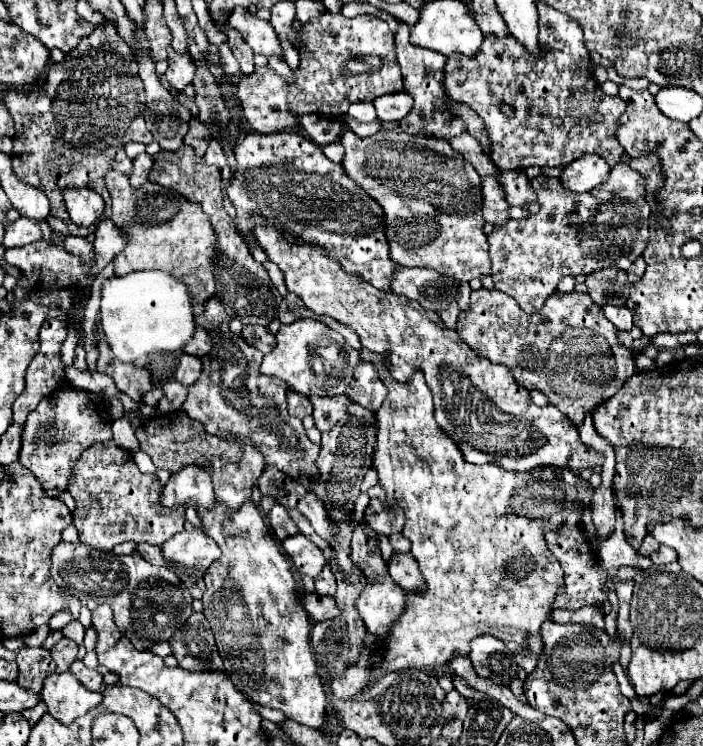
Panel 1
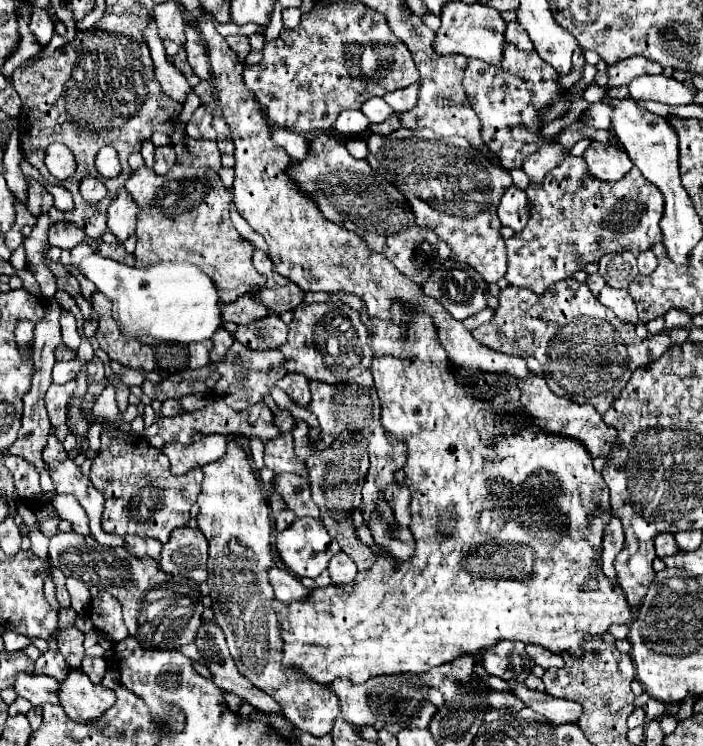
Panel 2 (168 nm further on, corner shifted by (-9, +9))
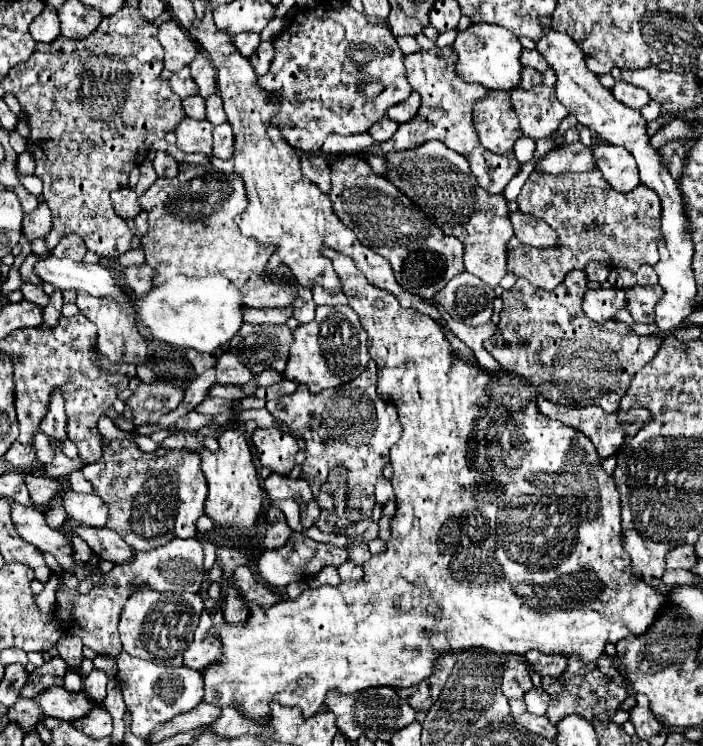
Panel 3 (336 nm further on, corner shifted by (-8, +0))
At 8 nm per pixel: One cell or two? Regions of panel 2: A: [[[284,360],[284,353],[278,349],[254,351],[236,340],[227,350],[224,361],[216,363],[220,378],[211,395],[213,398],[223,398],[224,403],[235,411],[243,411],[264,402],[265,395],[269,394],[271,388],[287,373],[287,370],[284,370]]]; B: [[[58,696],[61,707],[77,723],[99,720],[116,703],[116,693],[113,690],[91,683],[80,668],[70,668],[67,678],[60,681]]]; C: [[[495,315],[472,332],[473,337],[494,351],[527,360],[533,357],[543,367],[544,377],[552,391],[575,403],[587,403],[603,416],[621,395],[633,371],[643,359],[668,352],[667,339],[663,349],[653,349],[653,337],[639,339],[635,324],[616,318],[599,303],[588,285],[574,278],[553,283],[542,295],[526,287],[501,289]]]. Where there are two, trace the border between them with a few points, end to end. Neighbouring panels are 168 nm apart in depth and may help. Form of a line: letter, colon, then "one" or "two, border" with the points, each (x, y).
A: one
B: one
C: one

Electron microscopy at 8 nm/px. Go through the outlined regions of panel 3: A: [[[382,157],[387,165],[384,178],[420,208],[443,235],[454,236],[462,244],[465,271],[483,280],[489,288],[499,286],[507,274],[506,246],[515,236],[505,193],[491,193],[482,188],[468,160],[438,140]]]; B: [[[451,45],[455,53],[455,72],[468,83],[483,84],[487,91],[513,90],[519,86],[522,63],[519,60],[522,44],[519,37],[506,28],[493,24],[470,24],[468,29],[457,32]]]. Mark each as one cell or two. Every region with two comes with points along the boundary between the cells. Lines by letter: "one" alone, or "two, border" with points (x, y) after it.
A: one
B: one

